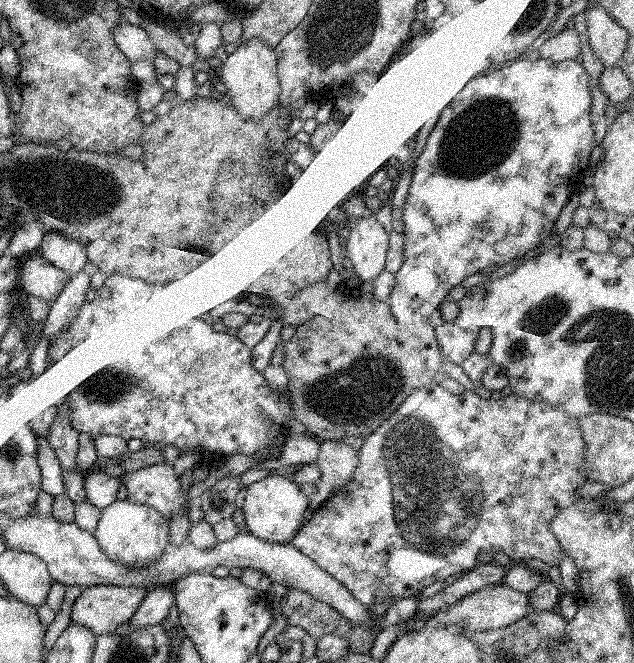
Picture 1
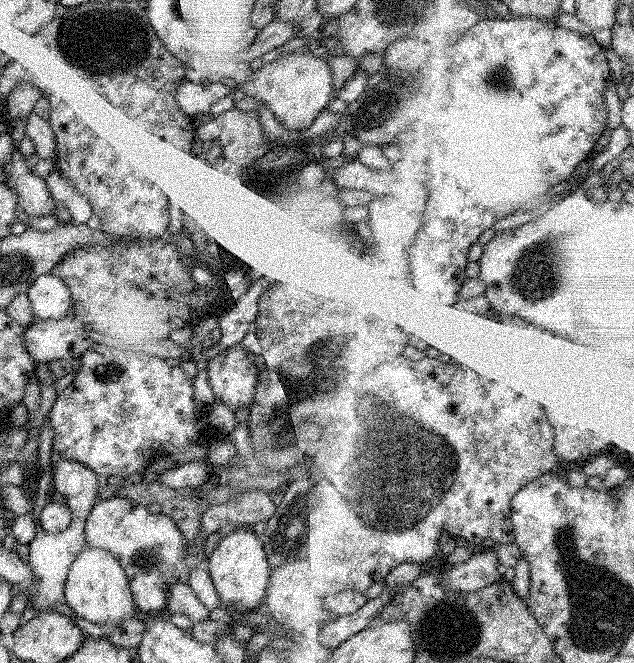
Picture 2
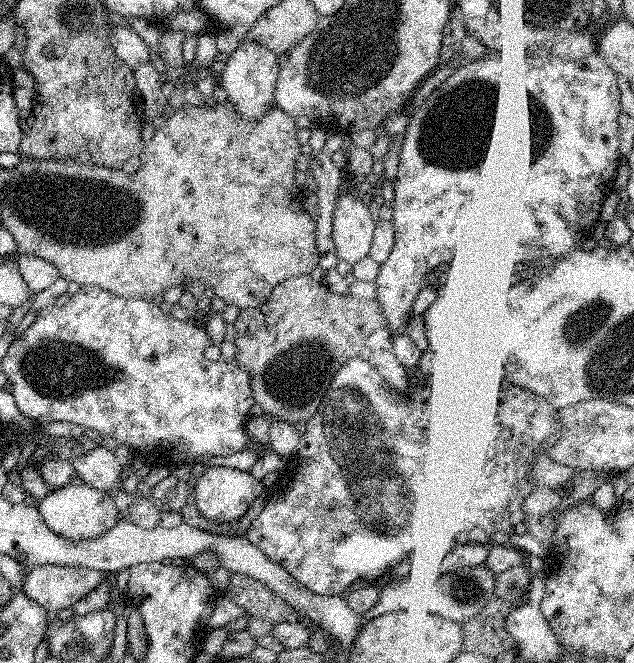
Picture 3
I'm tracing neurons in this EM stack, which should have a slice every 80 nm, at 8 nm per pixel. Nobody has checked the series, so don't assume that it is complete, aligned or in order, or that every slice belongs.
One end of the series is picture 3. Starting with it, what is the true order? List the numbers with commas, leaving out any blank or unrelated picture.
3, 1, 2

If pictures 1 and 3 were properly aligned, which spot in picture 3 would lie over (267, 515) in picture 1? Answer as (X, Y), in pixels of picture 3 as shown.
(221, 504)

